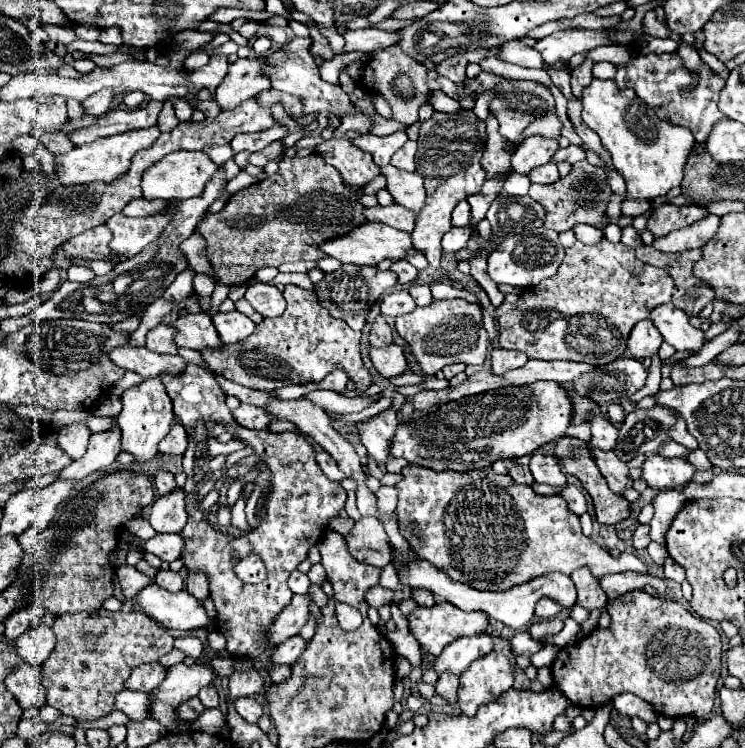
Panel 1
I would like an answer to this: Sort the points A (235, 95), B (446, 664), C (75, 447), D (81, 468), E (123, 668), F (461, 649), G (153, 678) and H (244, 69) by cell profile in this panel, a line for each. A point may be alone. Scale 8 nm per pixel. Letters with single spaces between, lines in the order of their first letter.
A H
B F
C
D
E
G

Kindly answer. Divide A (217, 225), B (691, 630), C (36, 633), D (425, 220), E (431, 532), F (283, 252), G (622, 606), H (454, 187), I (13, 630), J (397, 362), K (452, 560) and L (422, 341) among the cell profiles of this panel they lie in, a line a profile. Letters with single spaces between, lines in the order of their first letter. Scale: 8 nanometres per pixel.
A F
B G
C
D H
E K
I
J
L

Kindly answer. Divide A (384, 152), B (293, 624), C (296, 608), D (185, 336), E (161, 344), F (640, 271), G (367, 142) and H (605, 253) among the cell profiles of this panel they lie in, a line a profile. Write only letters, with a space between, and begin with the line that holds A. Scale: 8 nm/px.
A G
B C
D
E
F H

